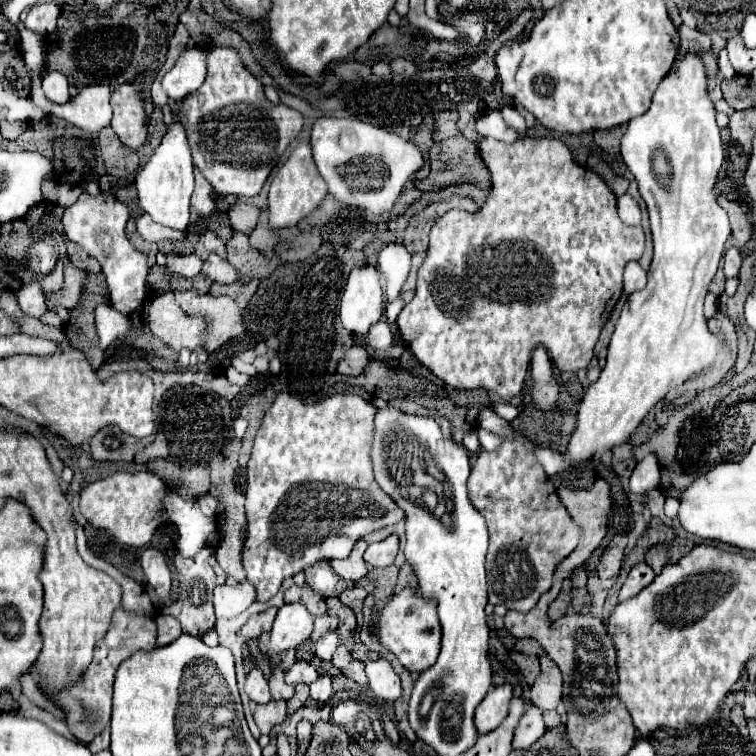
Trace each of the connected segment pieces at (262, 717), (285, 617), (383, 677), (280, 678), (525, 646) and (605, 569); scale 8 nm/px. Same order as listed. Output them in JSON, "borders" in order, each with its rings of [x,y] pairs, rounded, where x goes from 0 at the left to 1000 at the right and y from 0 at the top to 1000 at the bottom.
{"borders":[[[[357,927],[352,933],[339,933],[336,954],[344,970],[357,970],[365,959],[370,959],[378,948],[378,927]]],[[[378,798],[365,819],[362,829],[357,835],[357,858],[360,861],[376,861],[394,856],[402,851],[413,837],[413,813],[399,798]]],[[[497,872],[497,874],[484,874],[484,893],[489,911],[511,925],[511,927],[524,927],[532,917],[529,911],[529,896],[521,890],[519,880],[511,872]]],[[[362,882],[360,885],[360,896],[357,896],[357,914],[360,914],[360,922],[362,925],[384,925],[389,922],[389,909],[386,906],[378,906],[376,901],[376,888],[370,882]]],[[[685,845],[680,858],[683,858],[685,864],[693,864],[693,866],[709,866],[709,869],[714,869],[714,866],[720,864],[717,856],[712,853],[712,848],[706,848],[706,845]]],[[[815,708],[807,721],[799,726],[794,745],[791,745],[791,763],[794,766],[810,766],[817,761],[820,750],[823,750],[823,737],[825,737],[825,726],[828,726],[831,710],[828,708]]]]}

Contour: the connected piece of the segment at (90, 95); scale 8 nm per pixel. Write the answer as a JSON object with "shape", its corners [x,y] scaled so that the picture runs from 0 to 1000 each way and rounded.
{"shape":[[[56,99],[42,103],[41,131],[61,149],[69,149],[85,160],[90,160],[98,168],[106,168],[114,176],[132,176],[138,168],[148,160],[148,144],[146,144],[146,115],[130,112],[130,115],[111,115],[103,120],[98,131],[93,131],[85,139],[63,136],[52,116]]]}

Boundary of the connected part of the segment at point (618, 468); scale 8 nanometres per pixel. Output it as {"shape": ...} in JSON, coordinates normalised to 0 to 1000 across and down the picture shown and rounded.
{"shape":[[[820,589],[810,594],[810,618],[820,631],[833,631],[841,610],[839,610],[839,599],[836,599],[836,589]]]}

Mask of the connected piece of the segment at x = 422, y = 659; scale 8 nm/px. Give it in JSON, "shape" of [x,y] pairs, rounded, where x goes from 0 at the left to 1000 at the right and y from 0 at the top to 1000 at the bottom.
{"shape":[[[532,779],[529,784],[519,787],[513,800],[508,800],[503,816],[500,816],[500,848],[526,869],[526,874],[542,888],[542,890],[558,890],[566,882],[574,880],[582,864],[582,821],[577,811],[577,795],[558,790],[550,779]]]}

